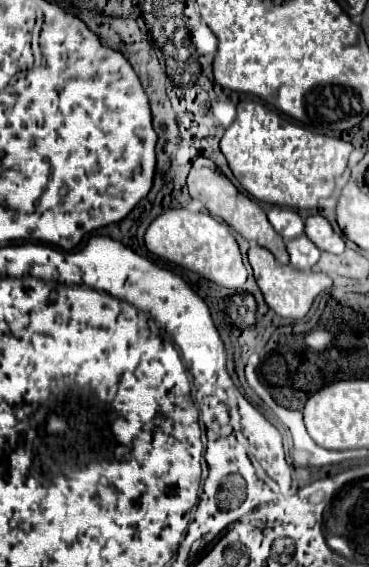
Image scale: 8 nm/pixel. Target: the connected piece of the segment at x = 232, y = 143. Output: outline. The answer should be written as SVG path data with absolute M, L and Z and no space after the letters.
M241 101L237 105L237 117L231 127L225 129L221 139L221 151L235 175L235 179L243 185L243 189L253 195L257 201L265 201L273 205L289 205L293 209L315 209L319 199L331 197L335 189L337 177L347 169L347 159L351 153L351 143L327 137L316 131L303 129L275 111L267 109L255 101Z

